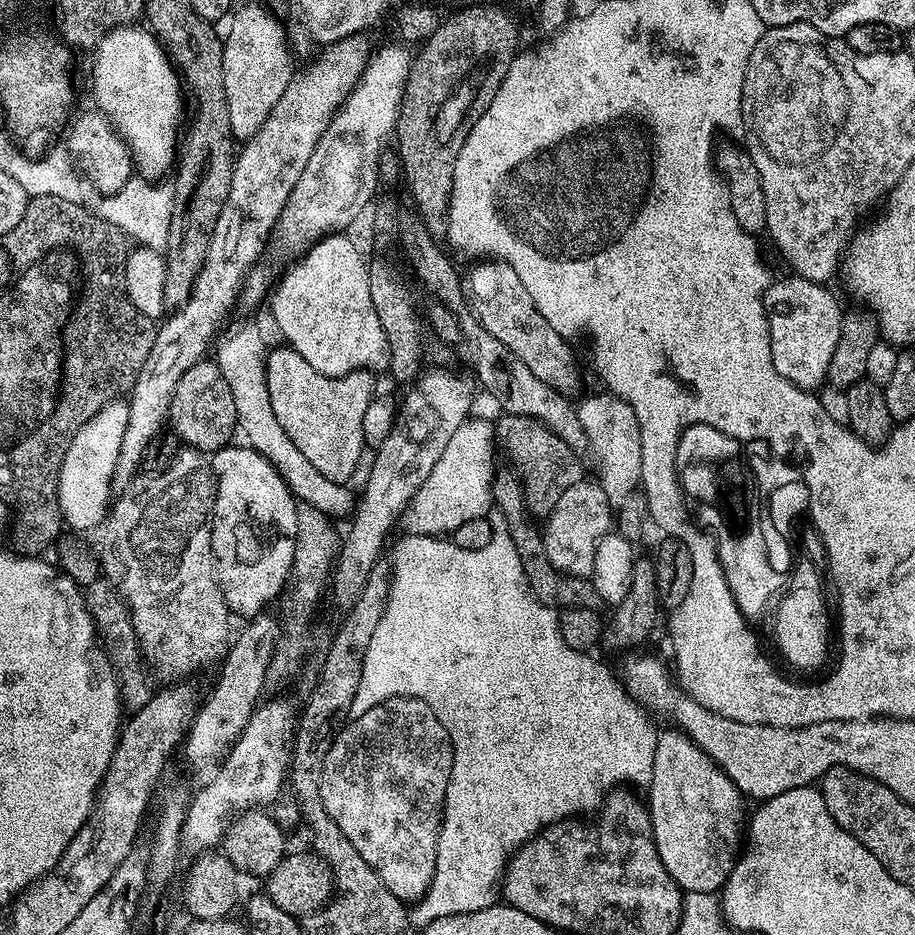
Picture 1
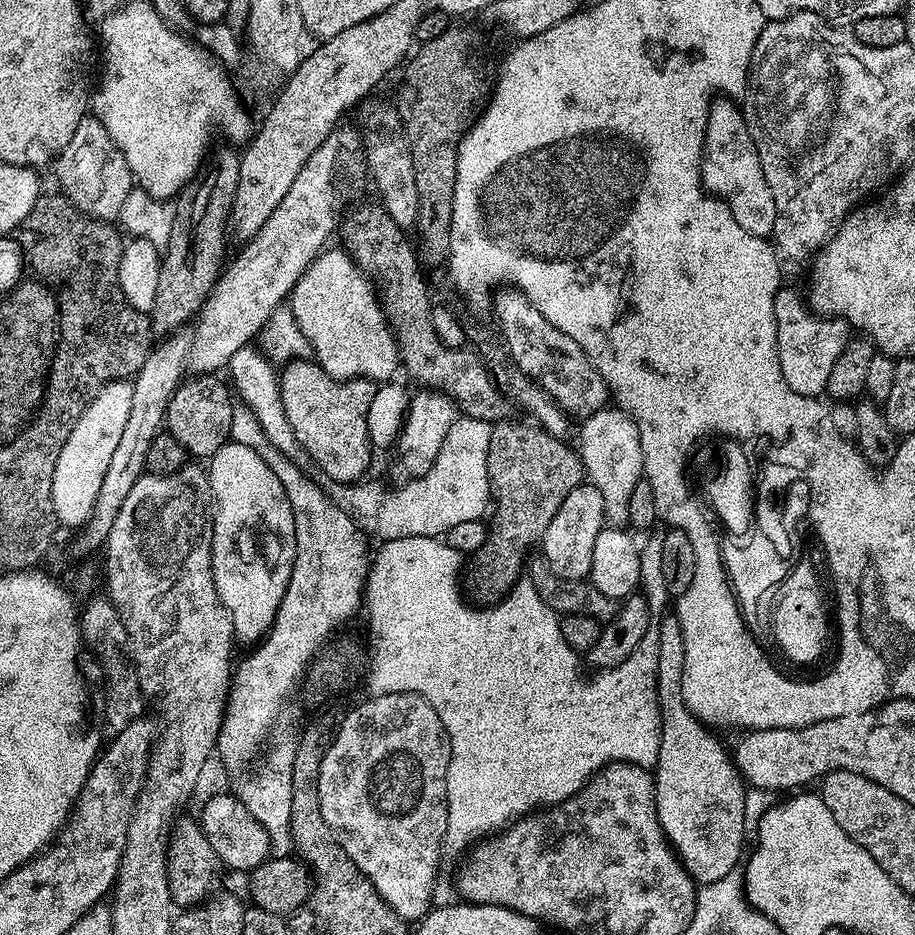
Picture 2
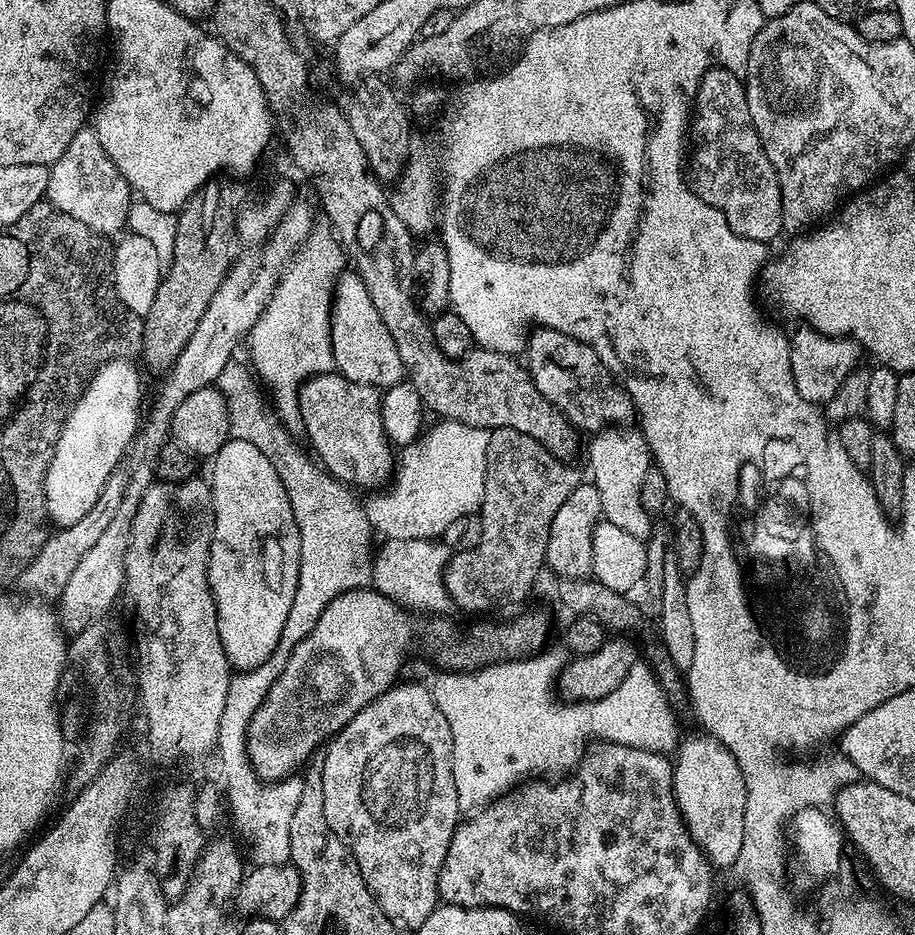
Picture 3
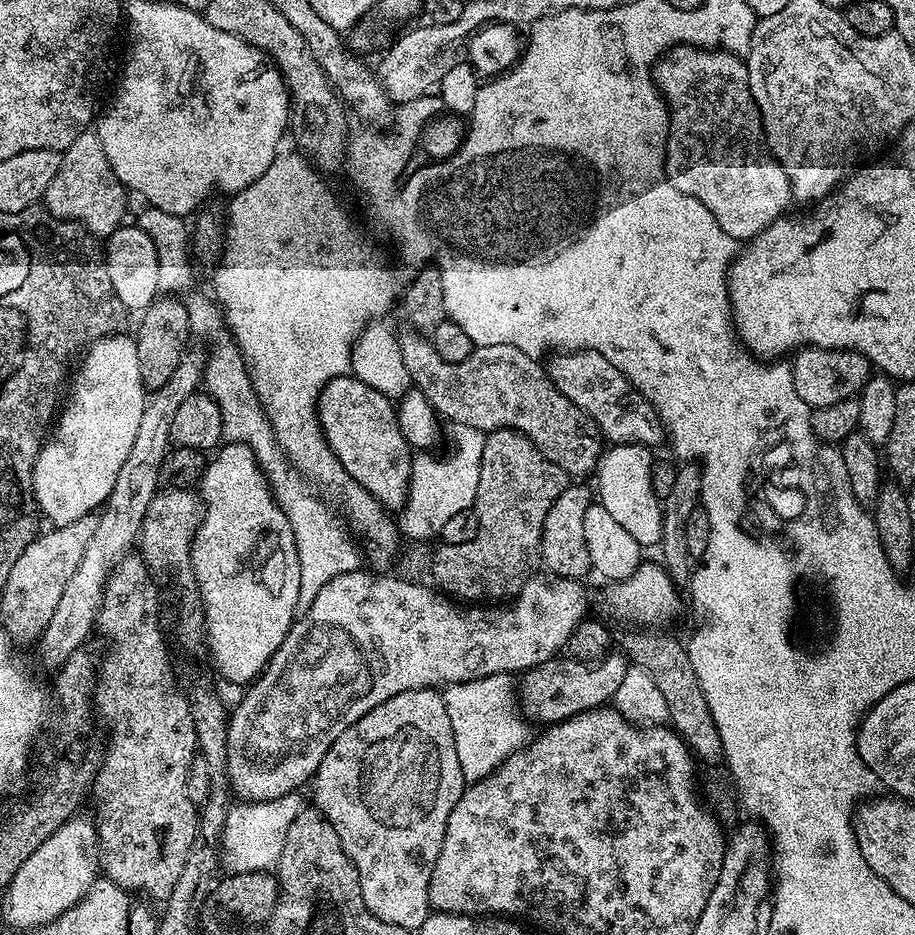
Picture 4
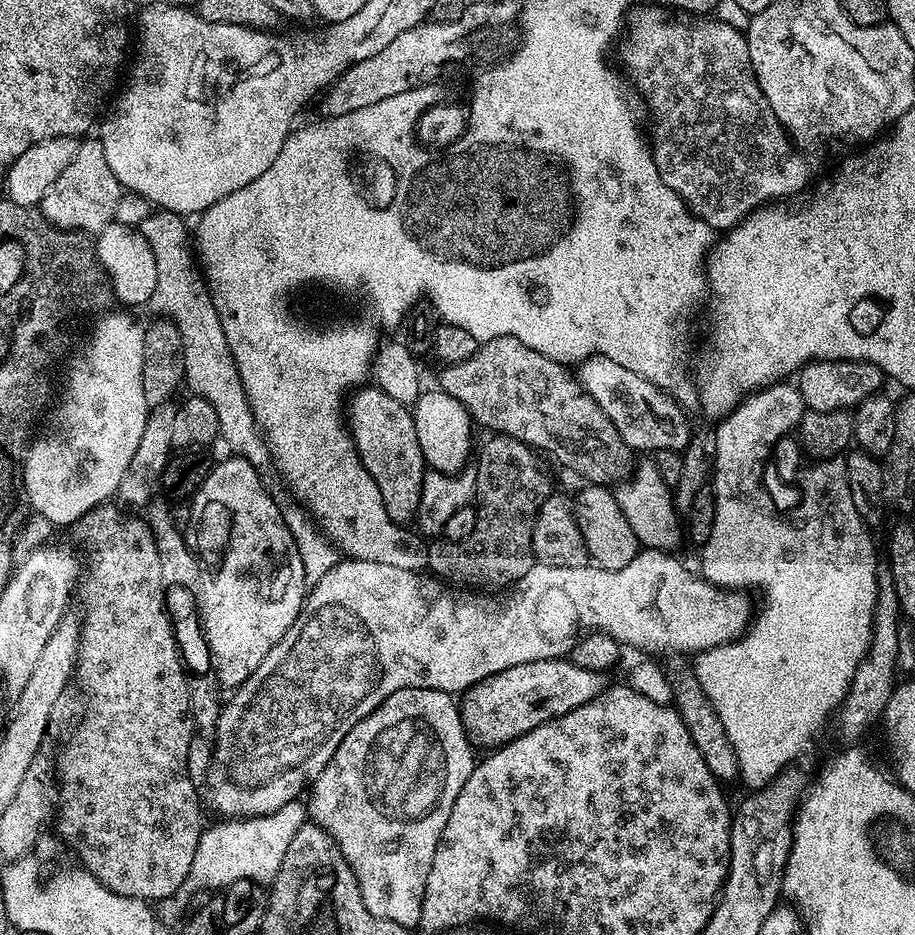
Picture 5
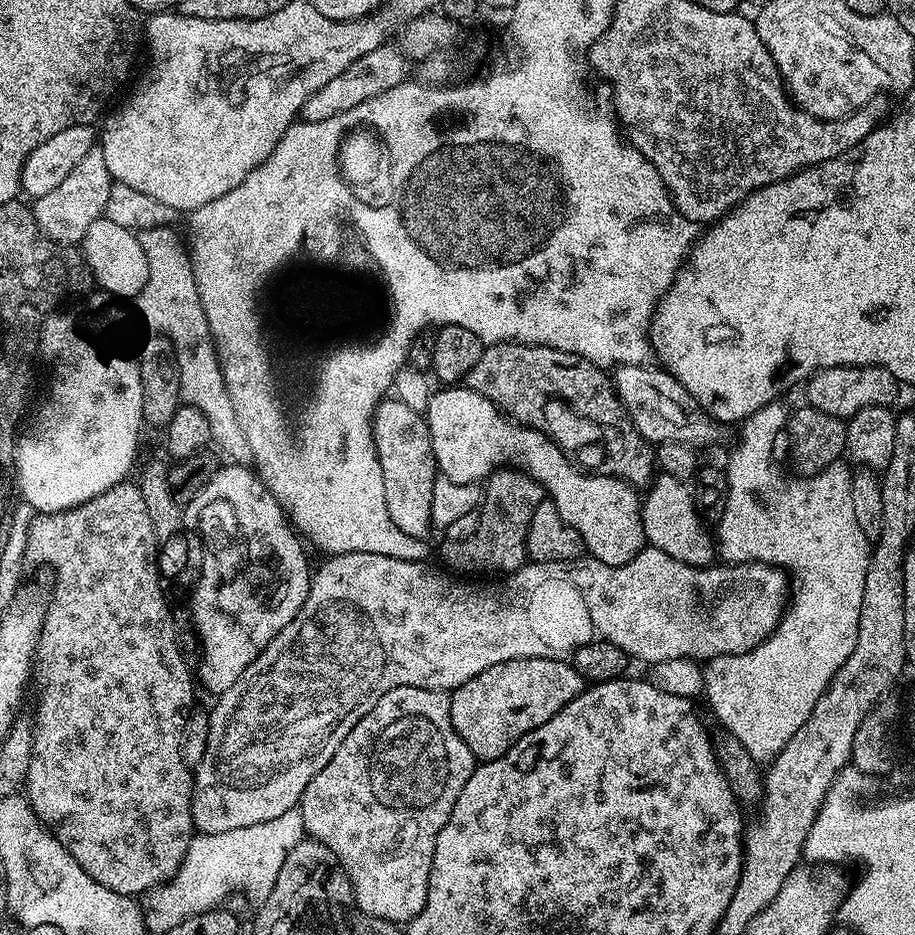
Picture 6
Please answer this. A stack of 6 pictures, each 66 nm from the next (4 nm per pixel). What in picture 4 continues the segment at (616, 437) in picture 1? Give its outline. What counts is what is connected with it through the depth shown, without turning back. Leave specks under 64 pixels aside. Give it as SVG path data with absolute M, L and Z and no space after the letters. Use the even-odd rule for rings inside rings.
M615 444L605 447L600 454L600 460L596 464L594 473L594 492L598 497L598 503L614 514L614 518L618 521L618 526L622 526L622 530L630 533L630 538L634 538L634 542L638 542L641 546L659 545L660 535L664 530L664 509L662 507L661 497L654 494L652 489L652 465L654 463L654 454L651 447L644 447L641 444Z

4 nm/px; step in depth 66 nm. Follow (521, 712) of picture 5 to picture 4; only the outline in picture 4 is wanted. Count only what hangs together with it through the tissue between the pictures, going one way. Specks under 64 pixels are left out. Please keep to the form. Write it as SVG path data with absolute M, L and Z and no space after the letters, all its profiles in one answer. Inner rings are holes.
M616 650L593 664L571 658L560 659L550 659L523 673L518 684L518 704L529 721L542 720L551 726L580 712L605 707L615 701L618 686L622 686L622 678L626 678L626 670L630 666L628 657Z

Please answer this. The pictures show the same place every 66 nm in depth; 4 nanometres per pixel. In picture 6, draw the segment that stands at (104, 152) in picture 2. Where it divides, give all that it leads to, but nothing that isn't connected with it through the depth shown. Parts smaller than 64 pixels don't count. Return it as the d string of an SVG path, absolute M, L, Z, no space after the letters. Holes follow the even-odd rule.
M99 146L92 148L56 189L50 190L50 194L35 197L31 209L37 226L45 236L59 244L79 245L94 221L104 216L113 183L110 170L106 170L106 158L102 158L102 150Z

